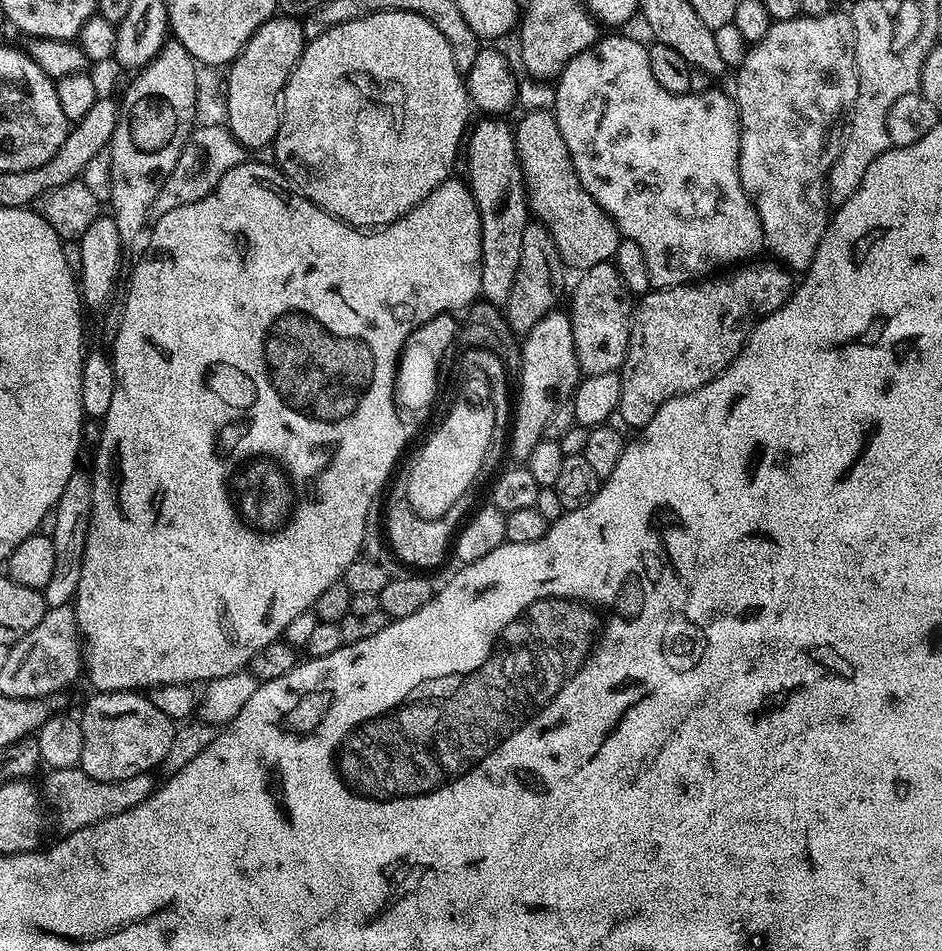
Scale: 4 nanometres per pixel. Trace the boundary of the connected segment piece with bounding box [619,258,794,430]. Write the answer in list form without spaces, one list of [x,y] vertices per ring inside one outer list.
[[[764,259],[745,262],[723,274],[716,274],[699,282],[649,290],[639,297],[632,314],[628,349],[619,369],[622,382],[620,411],[632,430],[645,428],[650,418],[654,418],[658,406],[662,406],[670,398],[698,390],[706,386],[706,382],[719,376],[744,348],[756,321],[762,316],[769,316],[787,302],[794,287],[793,273],[771,259]]]

